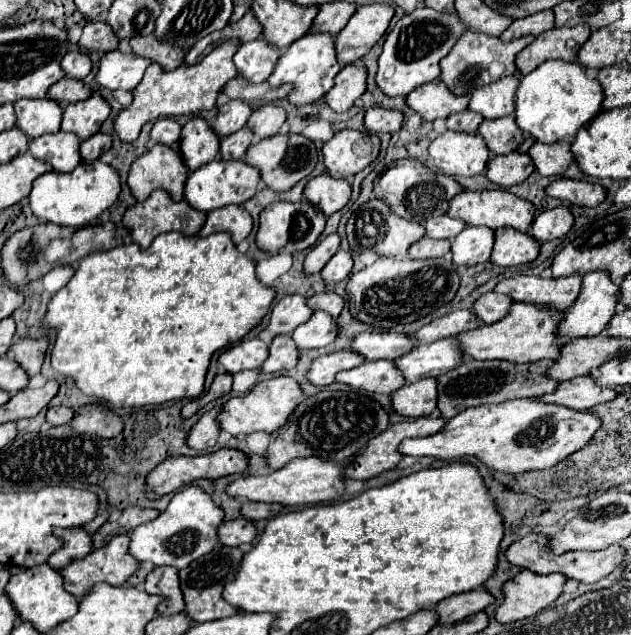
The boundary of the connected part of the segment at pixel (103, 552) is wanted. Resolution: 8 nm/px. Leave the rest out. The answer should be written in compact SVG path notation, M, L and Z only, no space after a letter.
M128 533L116 535L102 549L94 549L88 557L84 557L80 561L72 561L68 567L60 569L60 573L64 575L66 591L70 591L78 599L84 599L88 595L88 591L92 591L94 585L100 585L100 583L108 583L108 585L116 585L116 587L124 585L128 581L128 577L134 575L140 567L140 563L128 553L128 545L130 545Z

